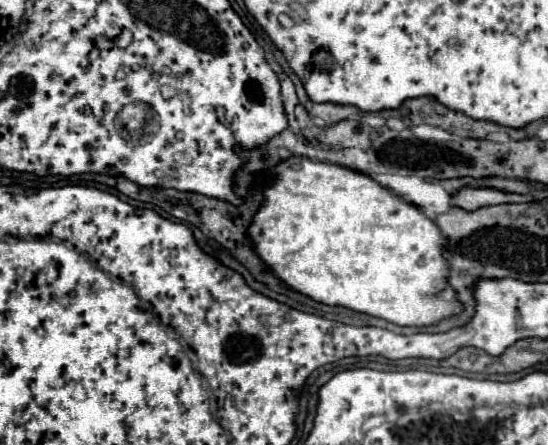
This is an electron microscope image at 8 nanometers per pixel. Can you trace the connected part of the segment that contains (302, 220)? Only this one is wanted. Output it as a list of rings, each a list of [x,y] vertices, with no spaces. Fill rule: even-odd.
[[[295,156],[295,158],[281,162],[273,170],[273,174],[275,174],[275,182],[265,188],[265,202],[253,218],[249,236],[255,242],[255,250],[263,258],[267,268],[271,268],[289,288],[293,288],[317,302],[323,302],[329,306],[345,306],[355,312],[363,312],[363,314],[371,314],[371,316],[389,320],[399,326],[431,326],[431,324],[439,324],[441,320],[463,312],[463,304],[457,300],[457,290],[451,288],[451,284],[449,284],[449,262],[443,256],[443,250],[449,240],[445,240],[445,236],[441,234],[437,224],[431,218],[427,218],[417,206],[405,202],[401,196],[393,194],[389,188],[381,186],[371,176],[367,176],[363,172],[355,172],[355,170],[339,166],[339,164],[331,164],[331,162],[315,162],[309,158]]]

